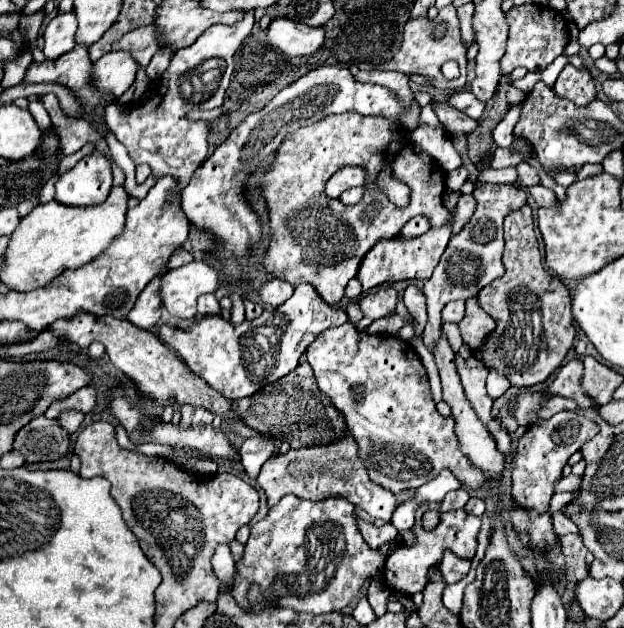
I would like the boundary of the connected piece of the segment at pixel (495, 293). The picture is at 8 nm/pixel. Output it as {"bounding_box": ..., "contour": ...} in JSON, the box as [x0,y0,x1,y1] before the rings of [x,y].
{"bounding_box":[476,205,576,387],"contour":[[[530,205],[506,215],[504,241],[506,247],[502,259],[506,273],[478,295],[480,307],[496,319],[498,327],[486,339],[476,357],[480,357],[488,369],[508,375],[514,387],[530,387],[544,383],[562,365],[574,343],[576,329],[570,313],[572,297],[568,287],[542,265]]]}

